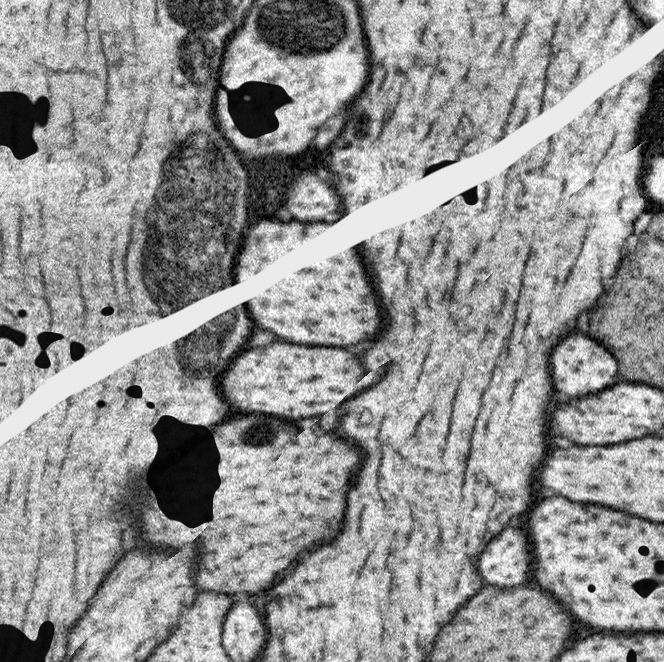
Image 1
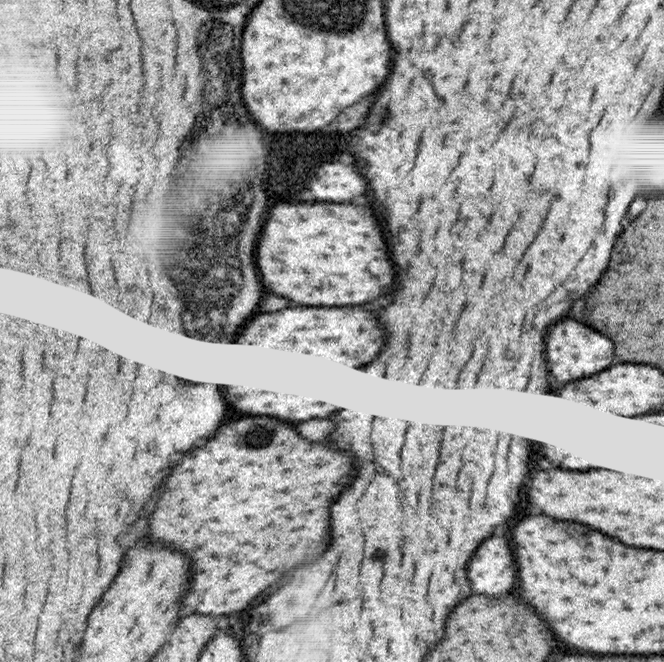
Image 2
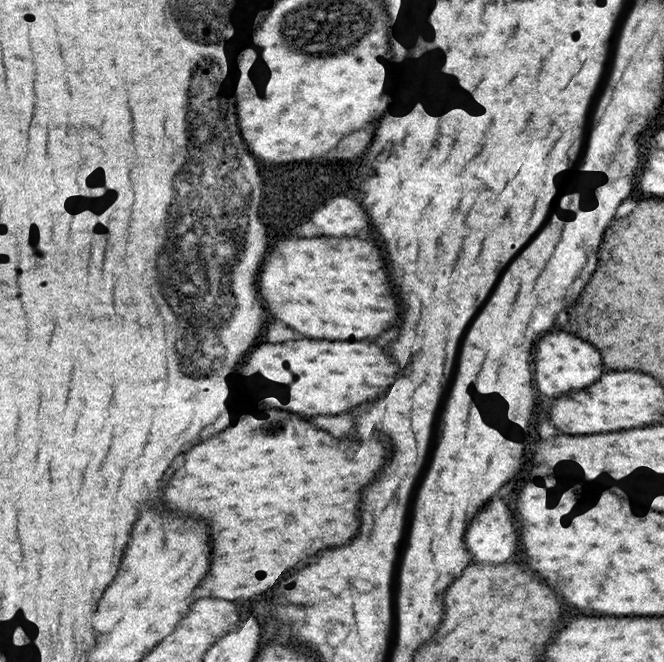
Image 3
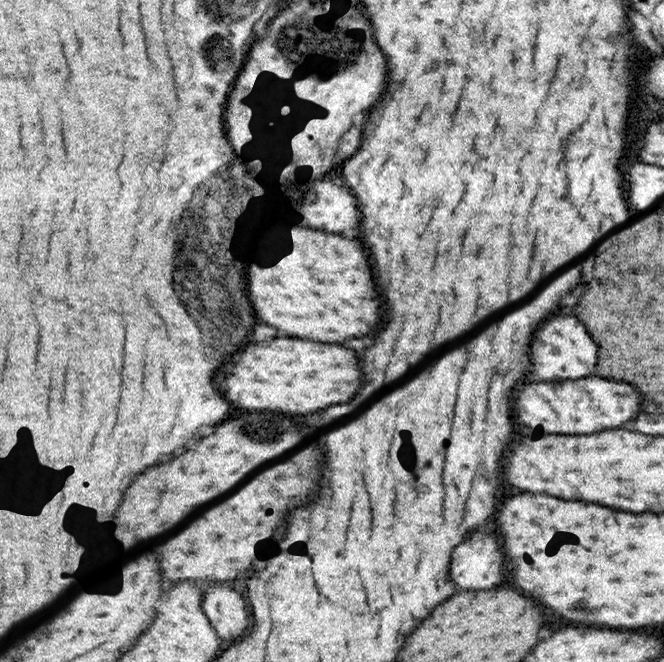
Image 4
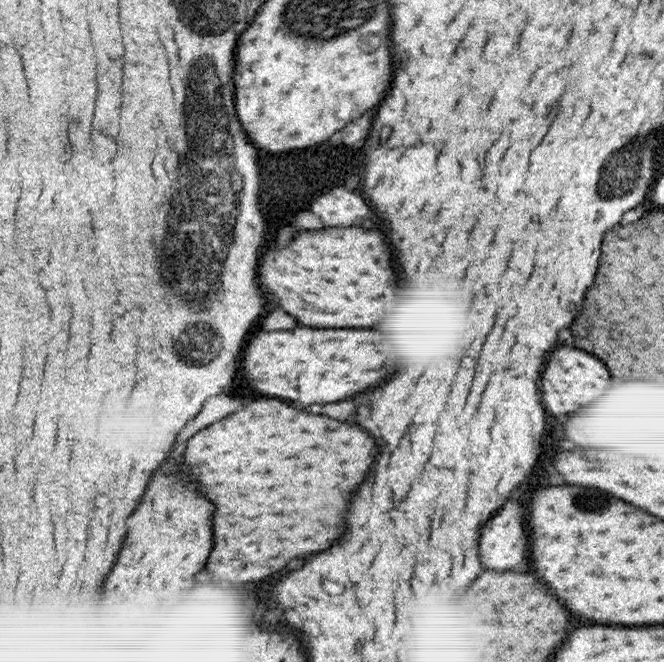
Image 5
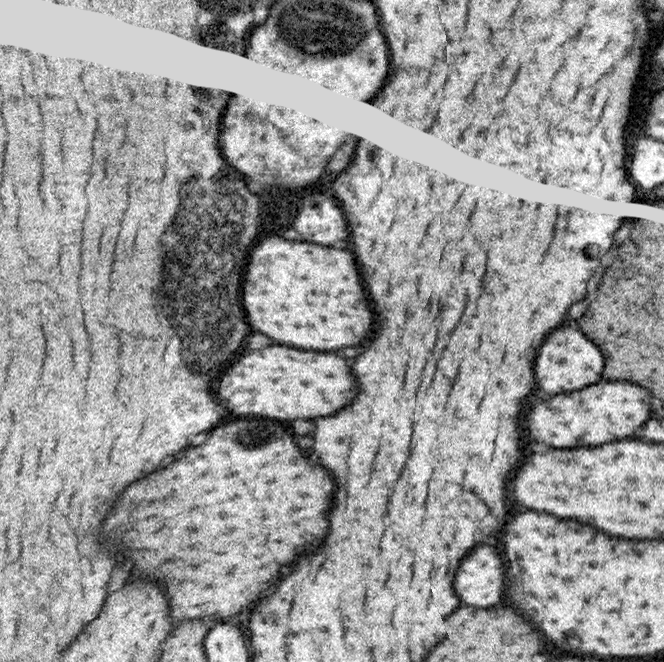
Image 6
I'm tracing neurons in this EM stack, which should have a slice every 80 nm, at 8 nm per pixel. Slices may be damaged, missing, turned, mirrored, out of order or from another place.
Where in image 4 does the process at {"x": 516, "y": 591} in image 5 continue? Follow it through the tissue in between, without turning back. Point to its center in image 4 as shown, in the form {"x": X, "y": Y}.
{"x": 470, "y": 649}

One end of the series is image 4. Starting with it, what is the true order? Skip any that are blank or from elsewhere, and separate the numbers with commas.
4, 6, 1, 2, 3, 5

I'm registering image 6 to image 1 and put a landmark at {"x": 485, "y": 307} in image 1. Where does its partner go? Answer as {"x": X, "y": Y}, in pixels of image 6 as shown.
{"x": 466, "y": 309}

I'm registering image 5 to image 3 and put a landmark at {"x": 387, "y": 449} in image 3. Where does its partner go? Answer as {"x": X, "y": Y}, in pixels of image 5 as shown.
{"x": 366, "y": 451}

